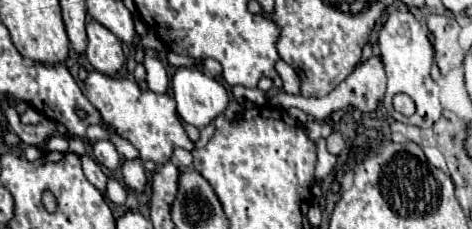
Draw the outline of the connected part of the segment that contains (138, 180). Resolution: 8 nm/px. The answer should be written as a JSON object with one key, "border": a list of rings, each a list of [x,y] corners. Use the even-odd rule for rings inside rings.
{"border":[[[125,159],[121,163],[121,177],[123,177],[123,185],[127,189],[131,189],[133,193],[143,193],[147,187],[147,175],[145,175],[145,167],[143,167],[143,159]]]}

